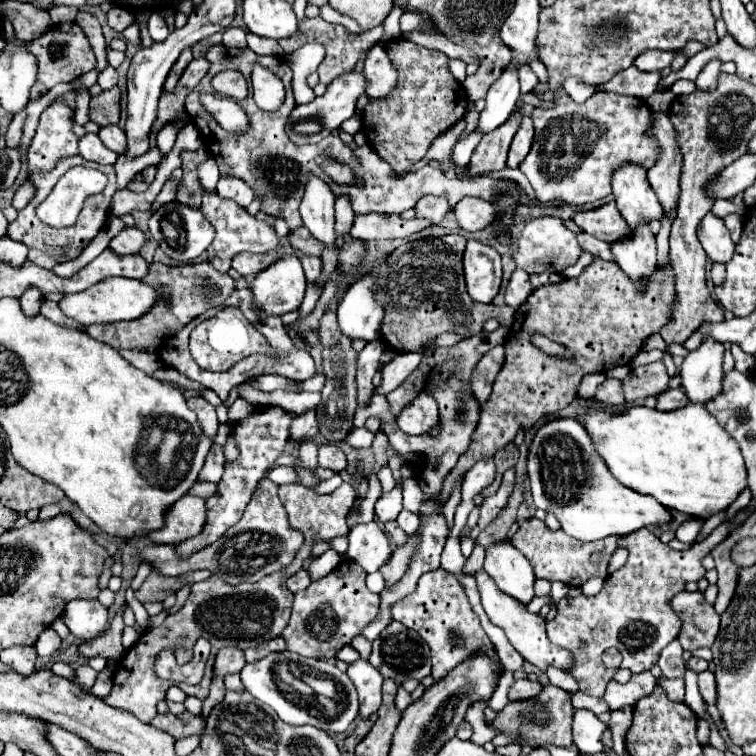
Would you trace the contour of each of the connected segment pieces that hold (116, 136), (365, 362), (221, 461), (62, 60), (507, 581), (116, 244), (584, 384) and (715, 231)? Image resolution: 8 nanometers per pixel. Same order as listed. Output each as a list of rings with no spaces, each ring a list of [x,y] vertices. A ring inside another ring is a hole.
[[[105,125],[99,129],[99,139],[103,141],[105,147],[109,147],[115,153],[123,153],[125,151],[125,133],[117,127],[117,125]]]
[[[369,341],[365,345],[365,349],[359,353],[357,359],[357,389],[359,389],[359,403],[367,403],[371,397],[371,389],[373,389],[373,375],[379,369],[379,359],[383,355],[383,345],[377,341]]]
[[[213,443],[207,457],[205,457],[205,465],[197,477],[197,481],[219,481],[223,475],[223,465],[225,465],[225,457],[223,457],[223,447]]]
[[[61,23],[59,27],[49,29],[47,33],[43,33],[43,37],[37,37],[35,41],[29,43],[29,51],[39,61],[37,79],[47,87],[55,87],[59,83],[71,83],[95,67],[95,55],[91,43],[77,23]]]
[[[509,539],[487,547],[483,569],[495,579],[503,593],[515,597],[521,603],[529,603],[533,599],[533,567],[525,555],[511,545]]]
[[[125,227],[117,237],[111,239],[109,247],[121,255],[131,255],[131,253],[139,253],[143,243],[145,243],[145,235],[137,227]]]
[[[589,373],[589,375],[585,375],[583,381],[581,381],[581,385],[579,385],[577,395],[581,395],[581,397],[593,397],[595,391],[597,391],[597,387],[603,383],[603,379],[605,379],[605,373]]]
[[[707,213],[703,221],[699,223],[699,241],[707,253],[707,257],[713,263],[729,263],[735,255],[735,243],[727,233],[727,227],[723,219],[715,217],[713,213]]]

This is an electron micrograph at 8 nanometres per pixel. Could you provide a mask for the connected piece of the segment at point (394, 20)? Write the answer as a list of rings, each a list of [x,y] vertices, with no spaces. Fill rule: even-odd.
[[[394,6],[388,17],[384,21],[384,29],[385,29],[385,35],[383,35],[383,39],[381,39],[384,43],[387,39],[394,39],[400,36],[400,25],[399,25],[399,19],[401,15],[403,14],[403,11],[397,7]]]

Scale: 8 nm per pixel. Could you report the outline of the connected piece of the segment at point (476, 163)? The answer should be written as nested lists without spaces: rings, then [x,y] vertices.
[[[515,109],[515,113],[511,113],[509,121],[505,121],[501,127],[497,127],[495,131],[487,133],[481,139],[481,143],[477,145],[477,149],[473,151],[471,161],[469,161],[471,175],[481,175],[481,173],[505,167],[511,139],[515,135],[515,129],[519,129],[519,119],[523,119],[523,115],[519,109]]]

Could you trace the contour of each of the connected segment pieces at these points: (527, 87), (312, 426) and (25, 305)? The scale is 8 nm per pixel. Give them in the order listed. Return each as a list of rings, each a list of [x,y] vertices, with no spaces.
[[[517,65],[515,67],[519,73],[519,83],[521,83],[521,93],[529,93],[537,85],[537,75],[529,69],[529,65]]]
[[[315,409],[299,415],[293,423],[291,423],[291,439],[293,443],[303,441],[303,437],[315,437],[317,435],[317,419],[315,419]]]
[[[35,287],[25,289],[23,297],[19,299],[19,301],[21,301],[21,309],[23,309],[23,313],[27,313],[27,315],[35,315],[35,313],[37,313],[37,307],[39,307],[39,303],[41,303],[41,299],[43,299],[43,293],[39,293],[39,289],[35,289]]]

